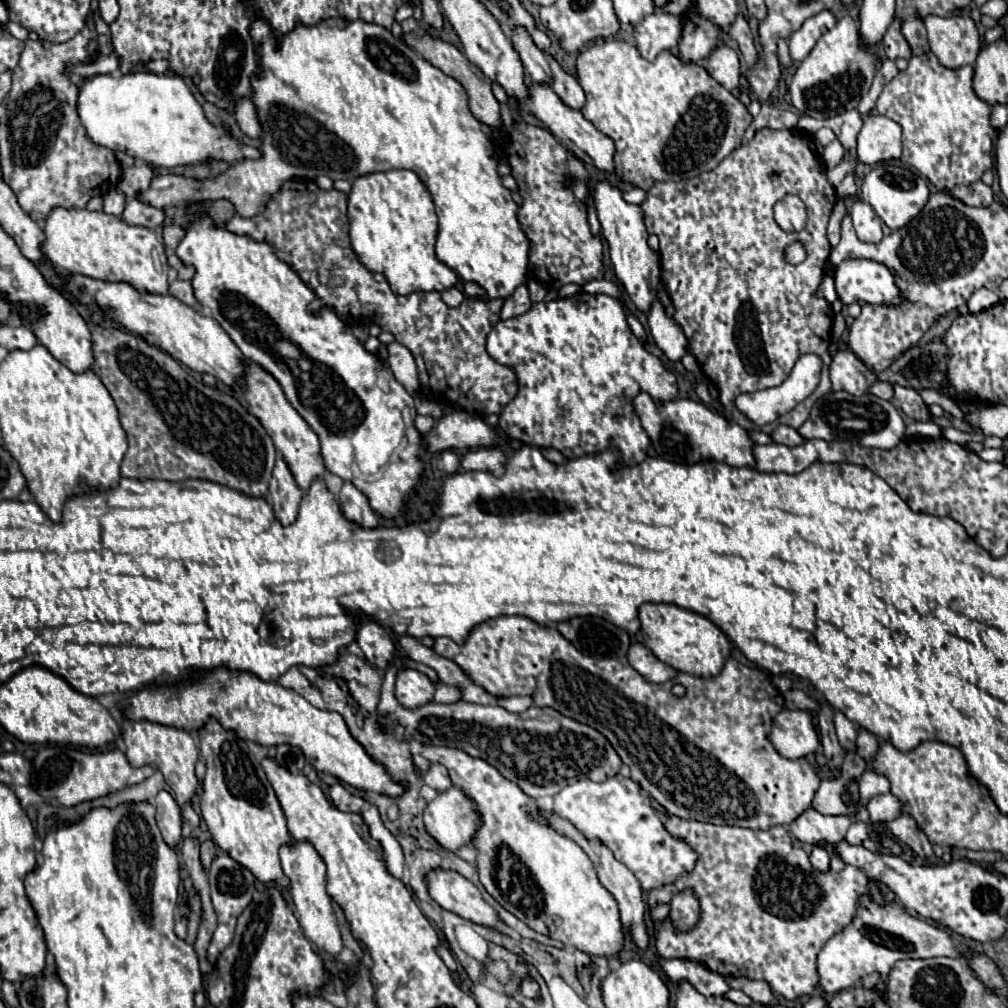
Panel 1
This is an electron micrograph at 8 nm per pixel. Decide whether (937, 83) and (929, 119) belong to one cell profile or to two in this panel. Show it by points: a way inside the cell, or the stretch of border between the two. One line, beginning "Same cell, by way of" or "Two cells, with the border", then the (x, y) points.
Same cell, by way of (945, 110), (933, 121)

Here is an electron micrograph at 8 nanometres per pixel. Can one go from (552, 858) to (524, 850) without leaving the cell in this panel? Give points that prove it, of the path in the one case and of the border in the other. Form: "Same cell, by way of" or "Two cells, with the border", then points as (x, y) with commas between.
Same cell, by way of (538, 852)

